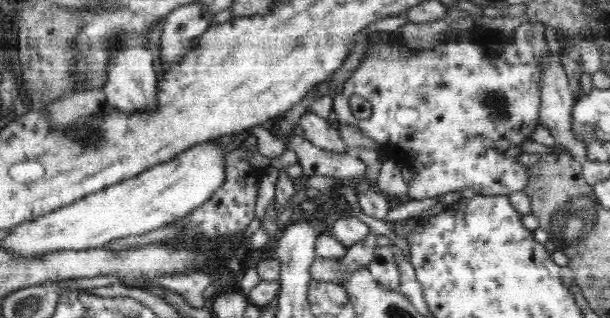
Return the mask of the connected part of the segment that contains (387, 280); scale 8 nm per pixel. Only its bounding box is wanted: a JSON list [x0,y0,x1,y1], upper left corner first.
[368,246,400,291]

